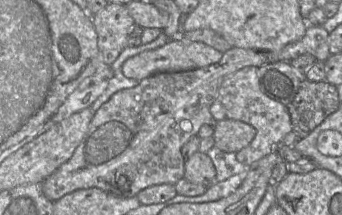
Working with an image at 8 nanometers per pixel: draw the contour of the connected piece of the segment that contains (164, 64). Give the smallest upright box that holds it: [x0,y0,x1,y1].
[122,36,223,81]

